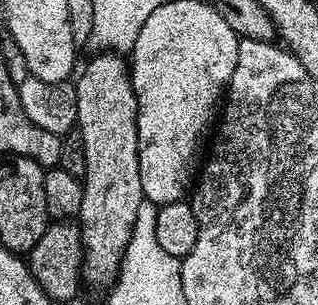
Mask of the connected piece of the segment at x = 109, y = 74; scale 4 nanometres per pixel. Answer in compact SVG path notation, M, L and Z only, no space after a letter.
M100 54L97 55L97 60L92 60L84 68L84 73L80 77L75 77L74 83L76 86L76 105L78 106L78 114L76 115L76 128L80 133L80 141L84 147L86 154L86 174L82 177L84 185L84 193L82 194L82 206L78 217L78 227L80 229L80 246L82 249L82 280L85 285L93 284L96 288L107 289L115 284L117 276L120 275L120 263L126 254L126 246L132 237L134 230L134 222L138 218L138 206L146 203L144 199L144 191L142 190L142 178L138 170L138 134L136 133L136 99L134 98L134 90L132 89L132 77L130 68L127 63L124 64L117 55Z

